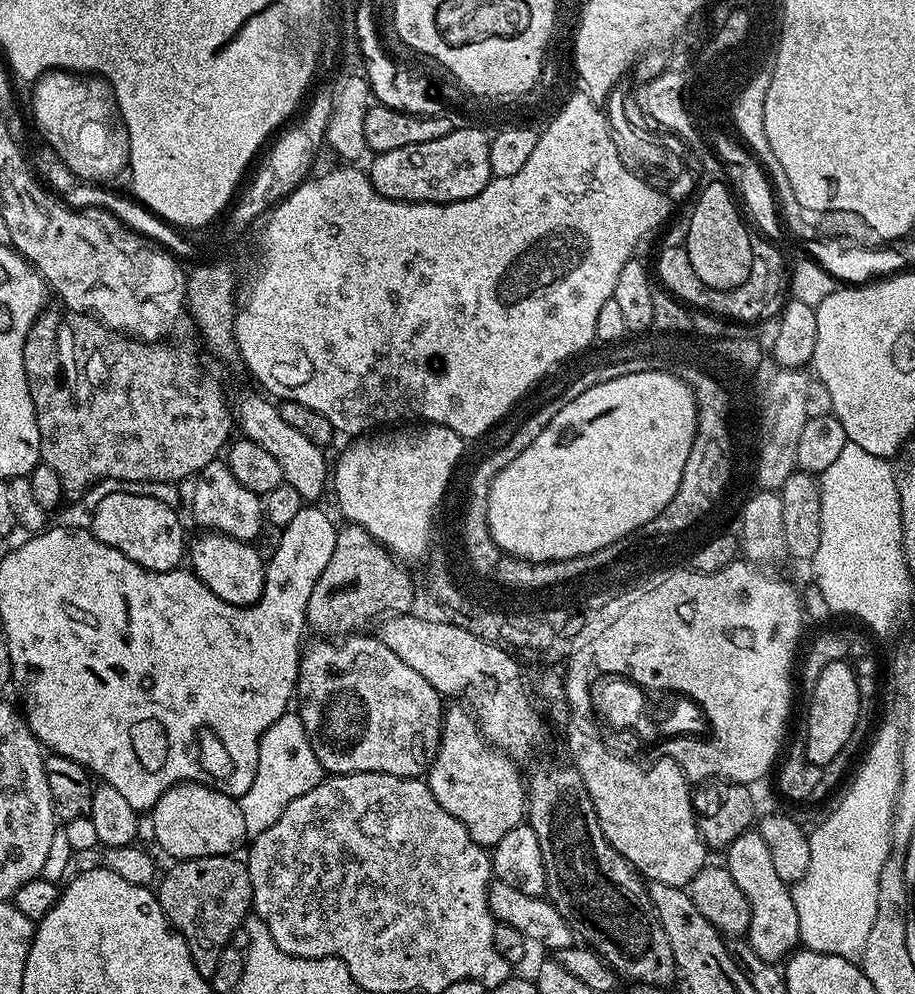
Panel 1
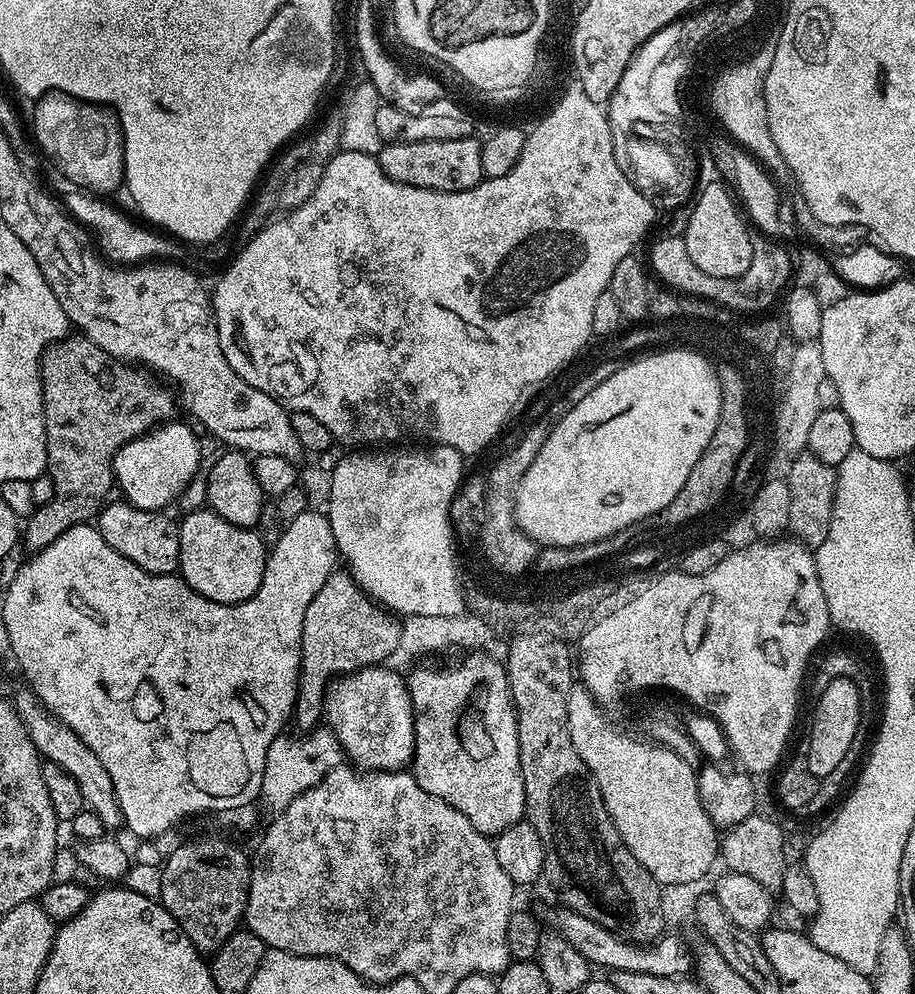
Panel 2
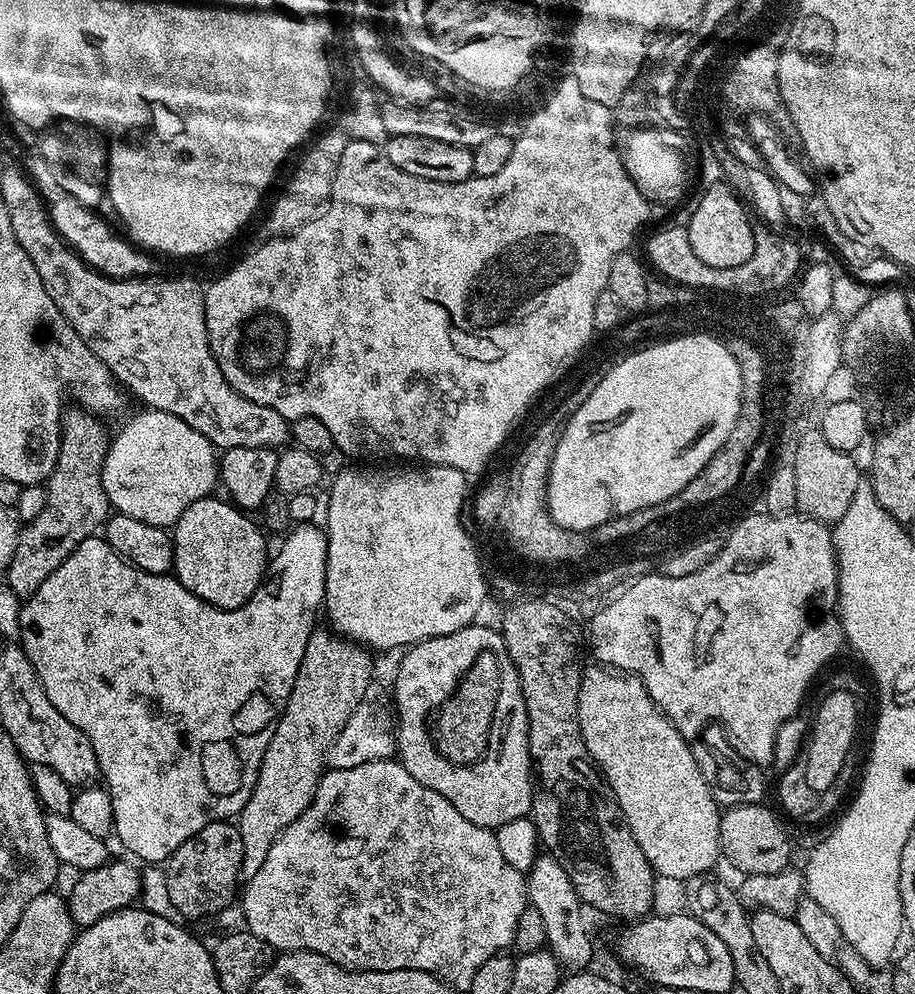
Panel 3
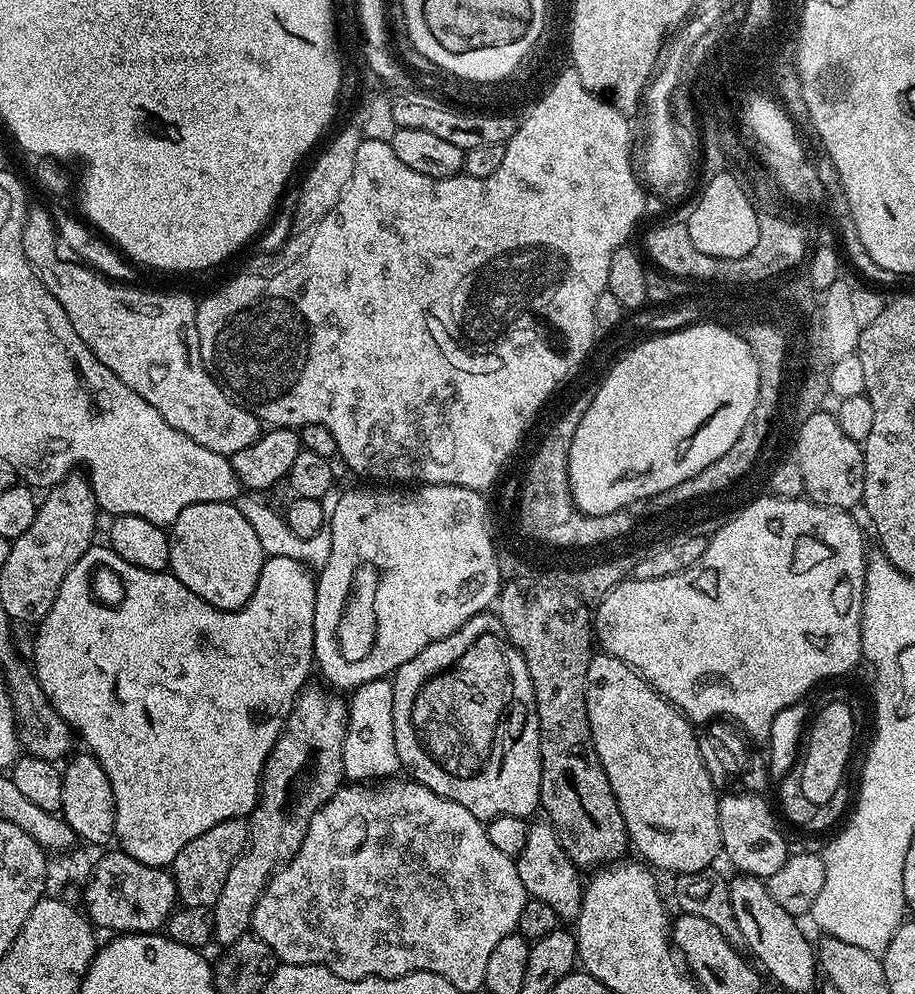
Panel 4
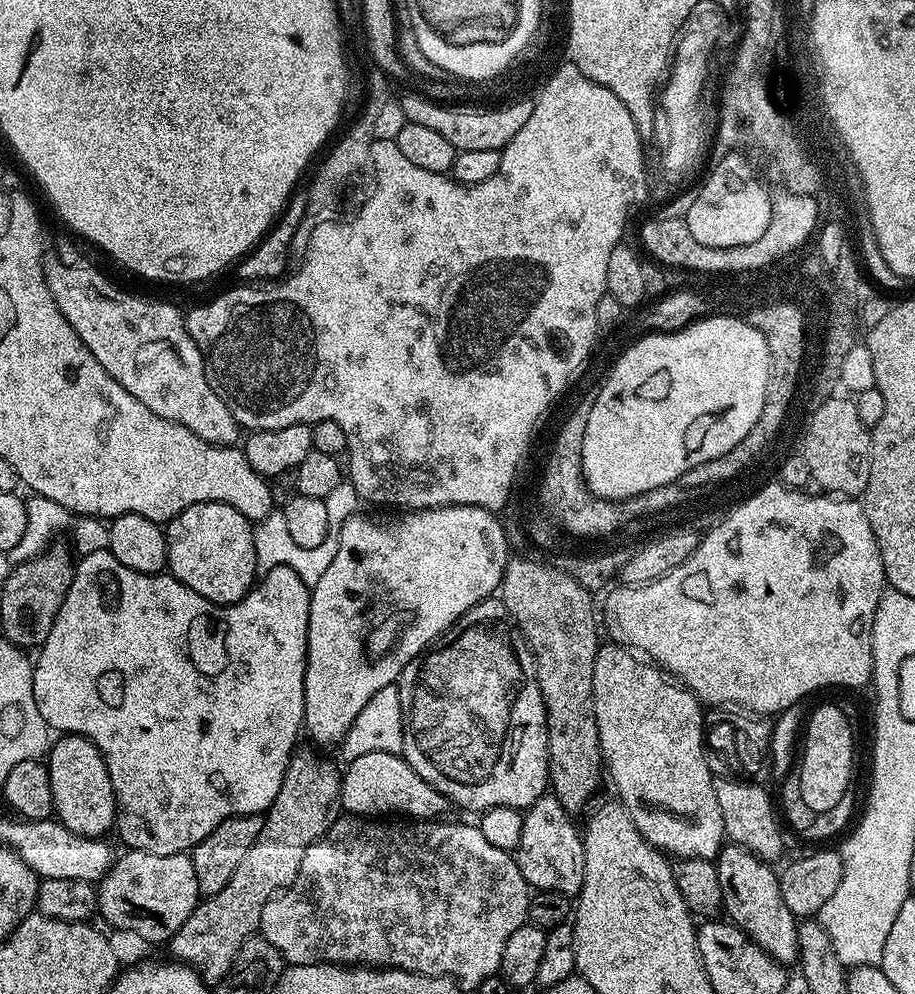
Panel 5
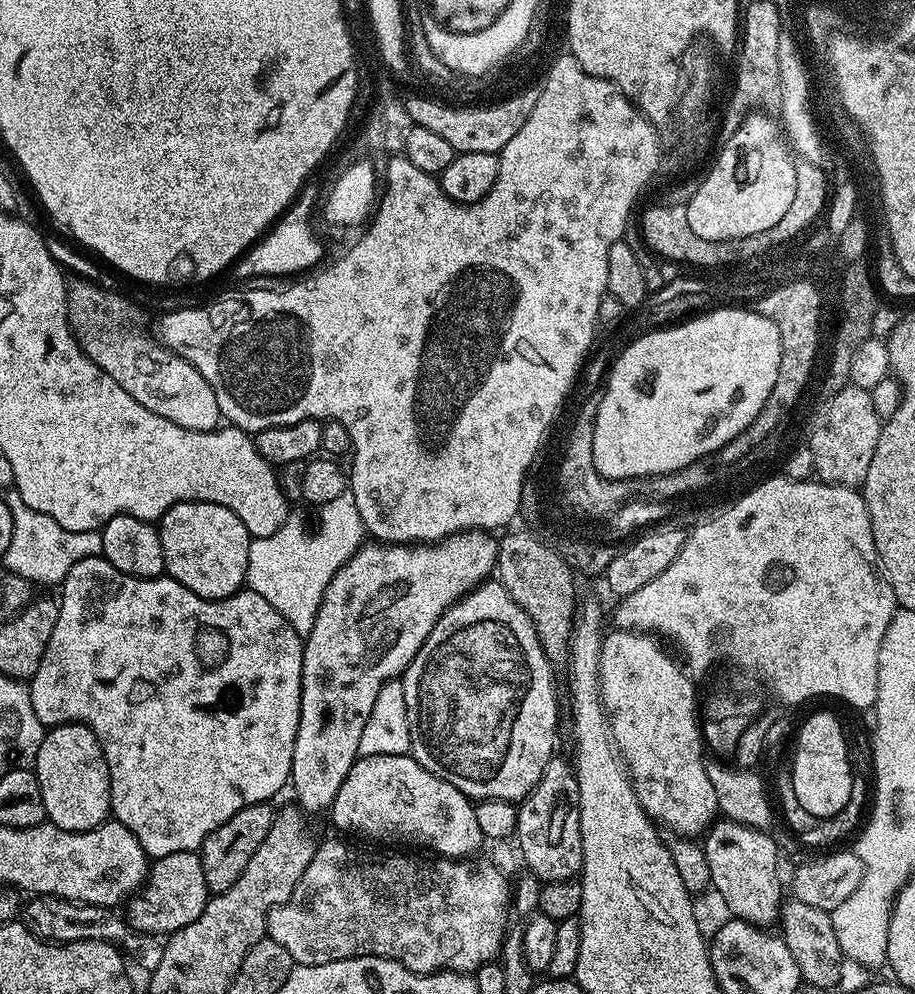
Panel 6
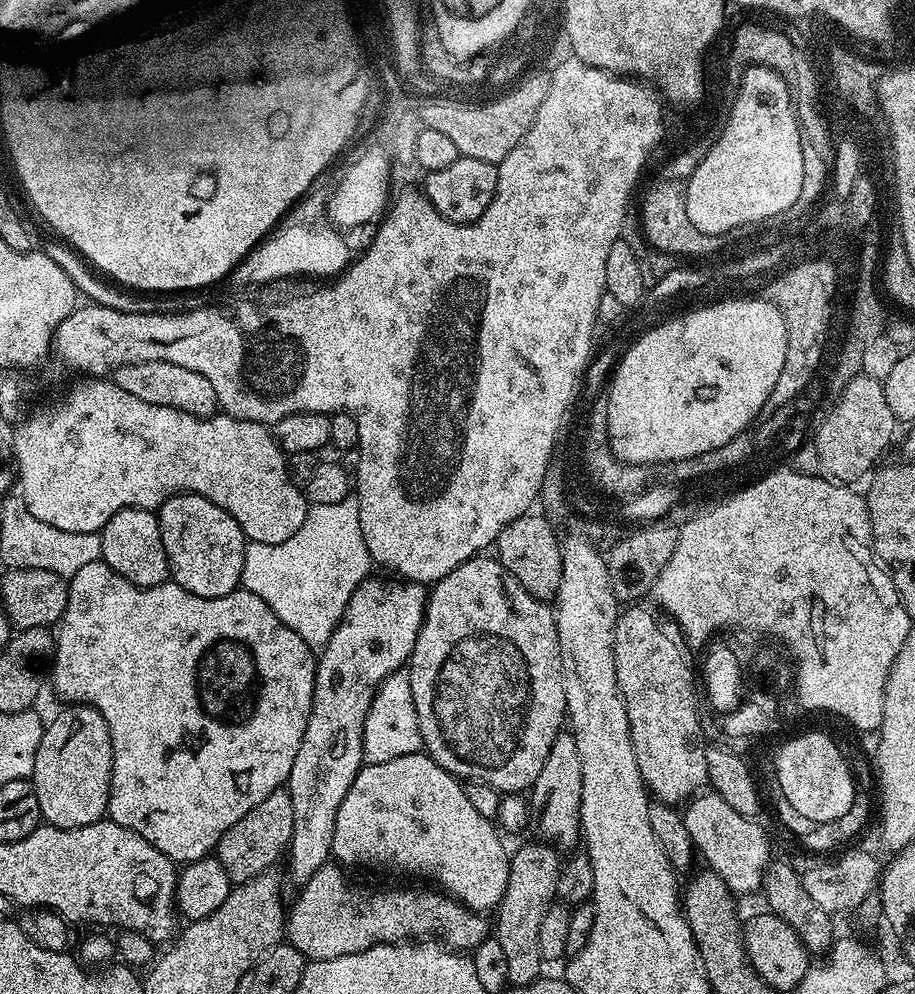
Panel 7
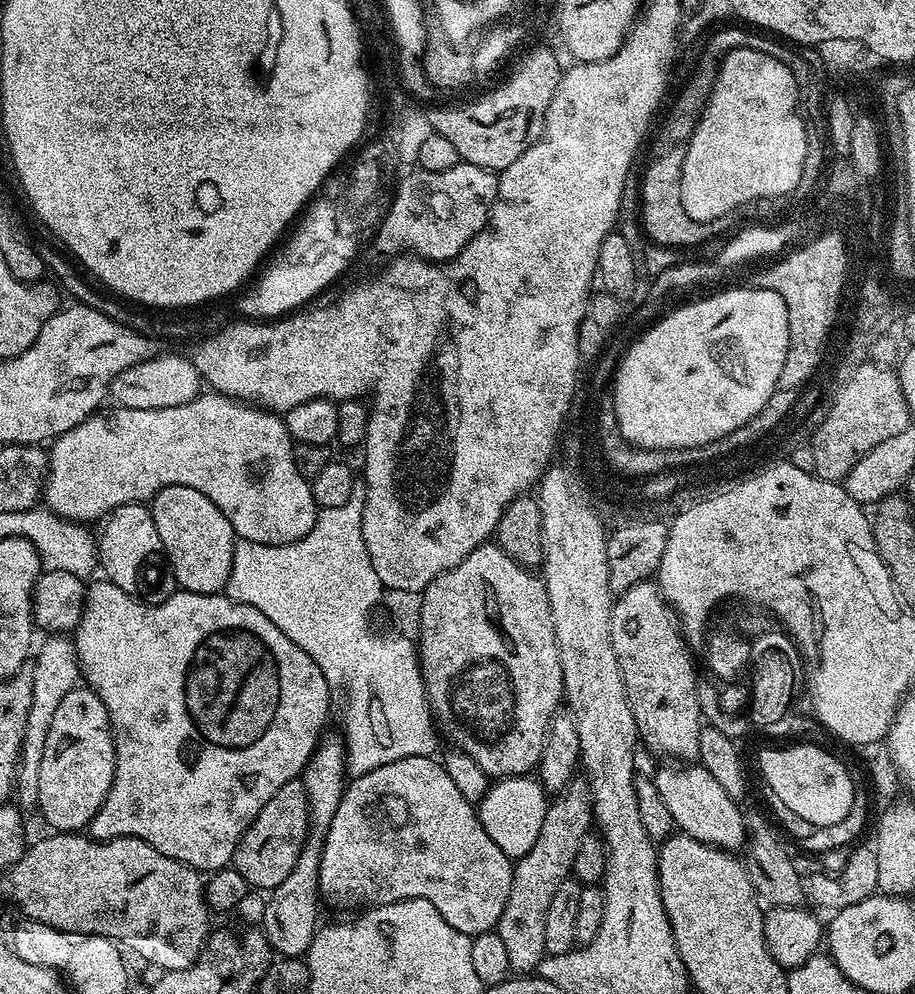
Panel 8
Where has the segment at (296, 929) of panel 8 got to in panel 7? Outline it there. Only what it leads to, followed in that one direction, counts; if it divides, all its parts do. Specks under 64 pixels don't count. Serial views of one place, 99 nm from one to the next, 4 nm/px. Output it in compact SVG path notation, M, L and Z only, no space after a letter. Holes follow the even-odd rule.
M369 578L363 580L354 590L354 594L350 598L350 602L344 607L344 616L340 620L339 626L332 631L332 637L328 639L322 651L319 653L316 662L316 677L314 678L314 698L312 699L312 709L310 710L310 718L306 722L306 734L302 734L302 746L298 746L298 755L294 757L294 766L290 766L290 774L286 791L292 795L294 802L294 834L292 841L288 843L288 851L286 853L286 861L292 867L292 876L297 880L297 885L303 886L307 881L320 869L324 864L329 863L332 856L332 839L334 838L334 818L338 818L338 806L342 806L342 798L346 798L346 790L350 790L350 786L354 782L354 778L359 774L364 764L364 723L366 722L366 714L372 705L372 699L376 696L376 692L380 689L380 684L392 672L399 672L407 665L412 658L414 650L414 642L420 633L420 627L424 621L424 605L428 602L428 592L425 585L413 584L411 582L404 583L399 579L392 578L387 584L384 580L375 580Z

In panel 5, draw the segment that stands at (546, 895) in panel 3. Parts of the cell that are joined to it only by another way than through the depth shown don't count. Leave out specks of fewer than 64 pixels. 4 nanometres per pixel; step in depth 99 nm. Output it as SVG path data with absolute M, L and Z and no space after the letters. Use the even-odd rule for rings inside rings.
M545 794L532 803L524 812L522 822L522 842L518 842L515 850L516 865L522 870L522 878L533 889L542 892L560 892L569 898L579 897L582 893L582 882L586 874L586 858L584 857L584 838L581 829L576 828L573 813L564 808L562 802L553 794Z

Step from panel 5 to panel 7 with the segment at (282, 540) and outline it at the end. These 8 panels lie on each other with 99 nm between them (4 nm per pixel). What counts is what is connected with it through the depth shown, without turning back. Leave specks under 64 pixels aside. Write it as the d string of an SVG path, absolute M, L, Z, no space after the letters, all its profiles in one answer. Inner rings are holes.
M355 495L342 498L342 502L330 502L330 506L314 504L309 507L308 517L293 536L277 544L249 543L244 549L244 565L240 583L243 591L258 594L274 610L276 617L290 630L294 630L314 650L323 649L332 631L344 616L344 607L350 602L354 590L373 571L372 556L366 550L362 538L362 522L358 518L358 502Z

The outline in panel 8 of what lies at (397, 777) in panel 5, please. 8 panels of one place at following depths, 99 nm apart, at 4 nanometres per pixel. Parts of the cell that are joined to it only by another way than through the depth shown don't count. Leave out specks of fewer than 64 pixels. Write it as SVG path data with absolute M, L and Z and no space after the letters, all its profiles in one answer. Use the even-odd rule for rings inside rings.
M398 758L355 777L345 787L334 822L330 822L324 839L320 894L325 905L360 908L356 910L422 898L430 902L454 930L473 937L493 931L499 925L502 910L506 910L506 898L510 898L513 867L513 857L498 850L498 842L494 842L482 826L479 811L462 798L439 759Z

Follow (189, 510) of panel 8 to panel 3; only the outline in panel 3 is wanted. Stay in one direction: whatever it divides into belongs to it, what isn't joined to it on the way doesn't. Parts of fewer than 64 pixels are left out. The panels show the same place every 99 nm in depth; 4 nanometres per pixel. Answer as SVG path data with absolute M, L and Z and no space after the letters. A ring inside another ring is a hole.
M210 495L186 506L186 510L182 510L182 518L178 518L178 522L171 529L174 575L182 582L182 586L186 586L186 590L210 602L215 608L241 608L263 582L264 574L268 571L270 551L268 552L268 544L264 541L265 533L261 525L257 521L256 525L248 517L251 515L245 514L227 499L216 499L215 495Z

